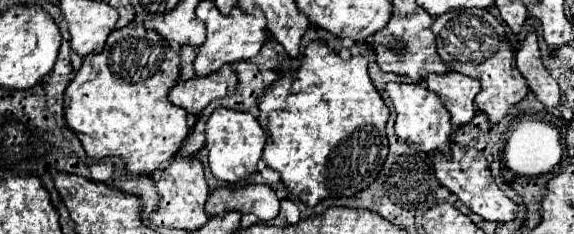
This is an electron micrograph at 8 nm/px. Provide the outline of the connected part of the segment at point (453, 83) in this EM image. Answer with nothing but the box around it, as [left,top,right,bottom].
[426,71,480,127]

